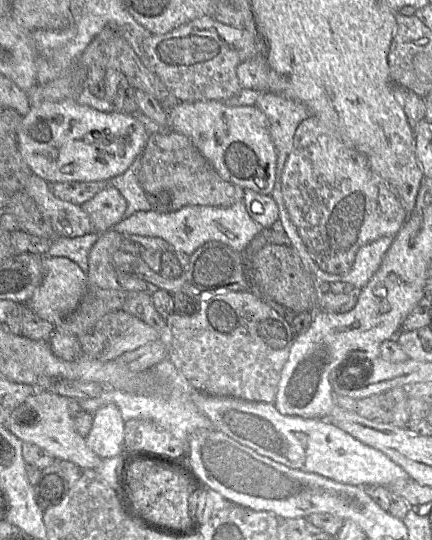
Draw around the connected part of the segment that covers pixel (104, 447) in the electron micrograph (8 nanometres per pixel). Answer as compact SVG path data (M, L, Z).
M108 403L99 408L86 437L88 447L101 459L120 455L124 447L124 423L116 404Z

